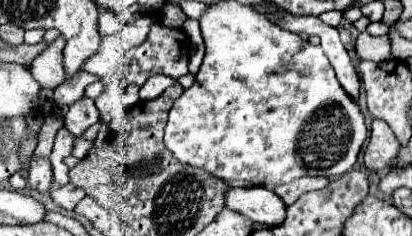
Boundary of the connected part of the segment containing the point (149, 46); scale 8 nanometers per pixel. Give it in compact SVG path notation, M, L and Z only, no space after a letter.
M157 21L151 25L147 39L129 51L129 65L127 65L125 77L129 79L129 83L137 83L137 85L143 85L151 75L157 75L157 73L179 79L181 75L189 73L187 71L189 53L191 53L189 37L181 29L169 29Z

